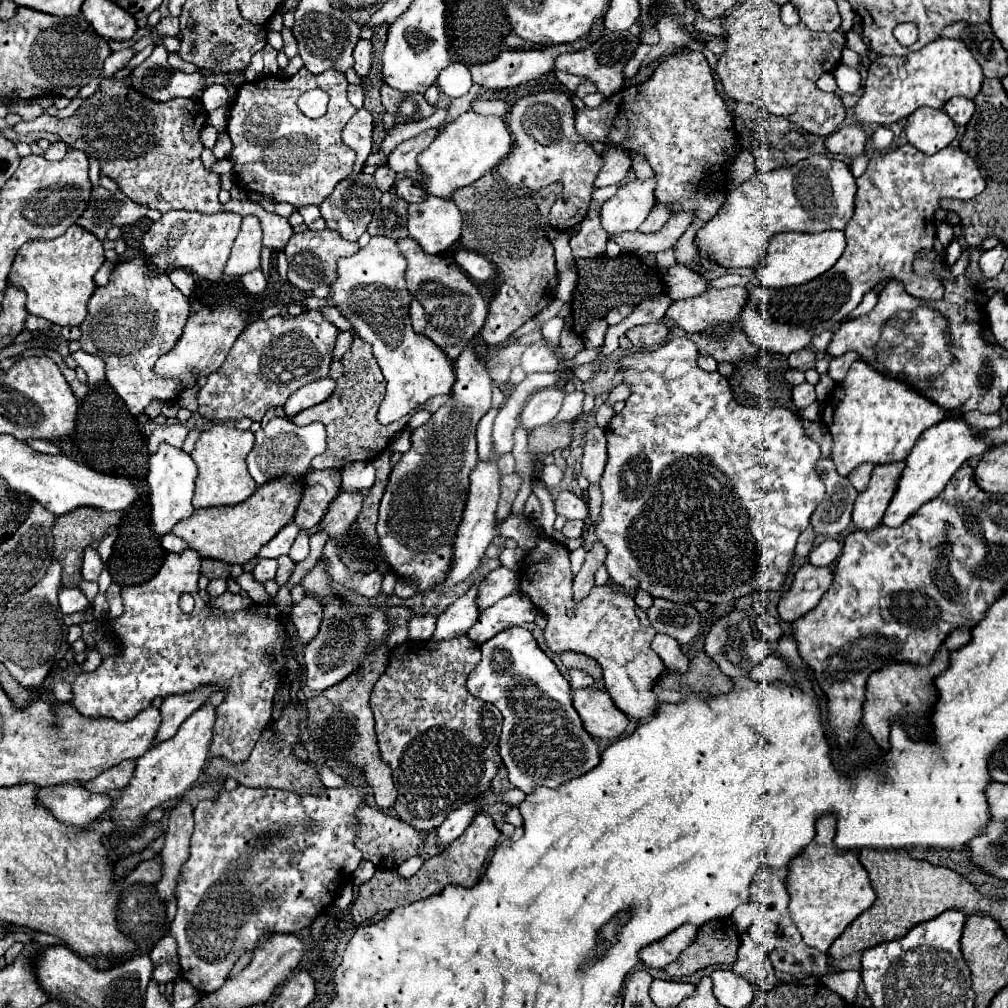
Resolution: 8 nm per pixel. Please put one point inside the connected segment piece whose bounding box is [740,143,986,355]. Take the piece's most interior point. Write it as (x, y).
(893, 220)

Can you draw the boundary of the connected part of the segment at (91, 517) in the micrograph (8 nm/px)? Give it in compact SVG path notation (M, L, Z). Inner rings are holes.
M88 507L70 511L68 515L62 515L56 519L56 527L52 527L54 559L62 563L62 585L76 587L80 583L84 549L100 543L100 539L104 539L104 535L106 535L106 529L114 523L120 523L120 519L122 519L122 511L120 513L106 513L106 511L96 511L96 509L88 509Z

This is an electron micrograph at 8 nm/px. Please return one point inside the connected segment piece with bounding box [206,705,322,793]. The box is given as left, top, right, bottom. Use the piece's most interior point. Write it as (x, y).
(272, 764)

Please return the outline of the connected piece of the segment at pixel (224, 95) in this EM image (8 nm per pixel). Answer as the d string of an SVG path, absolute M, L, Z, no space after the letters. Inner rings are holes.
M212 85L204 91L202 95L202 105L206 111L212 111L212 109L218 109L218 107L226 107L230 95L228 95L228 89L222 87L222 85Z

